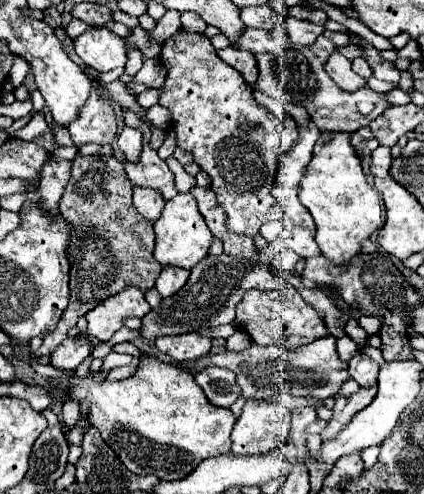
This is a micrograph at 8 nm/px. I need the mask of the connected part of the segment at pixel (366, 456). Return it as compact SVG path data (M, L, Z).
M371 446L362 451L360 456L365 469L370 469L376 463L379 453L379 446Z

